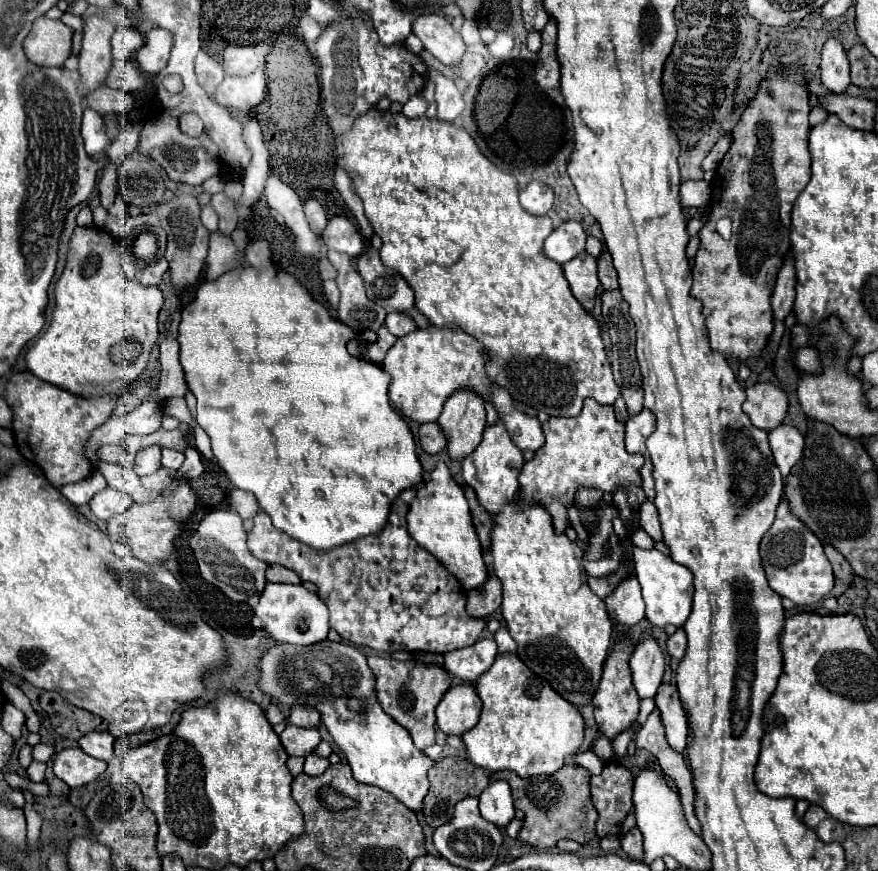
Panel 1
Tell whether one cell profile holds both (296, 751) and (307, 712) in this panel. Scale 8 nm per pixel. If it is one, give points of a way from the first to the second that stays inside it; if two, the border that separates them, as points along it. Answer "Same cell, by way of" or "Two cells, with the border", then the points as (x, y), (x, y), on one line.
Two cells, with the border (288, 724), (297, 727), (302, 727), (303, 729), (319, 730)

